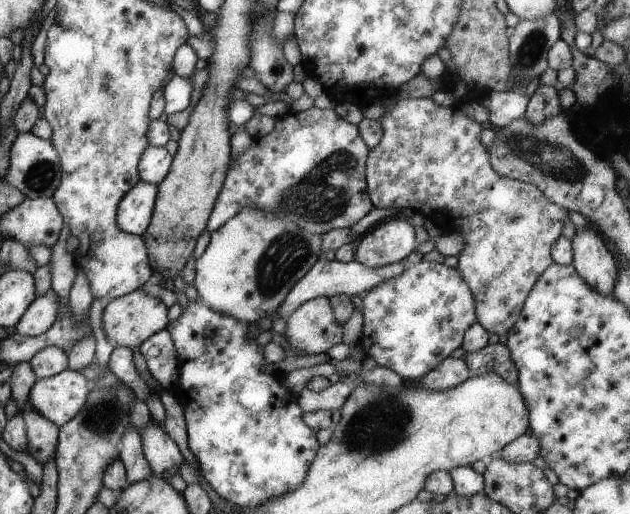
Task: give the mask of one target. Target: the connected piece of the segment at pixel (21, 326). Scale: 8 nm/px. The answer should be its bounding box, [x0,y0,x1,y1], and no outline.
[16,288,59,338]

